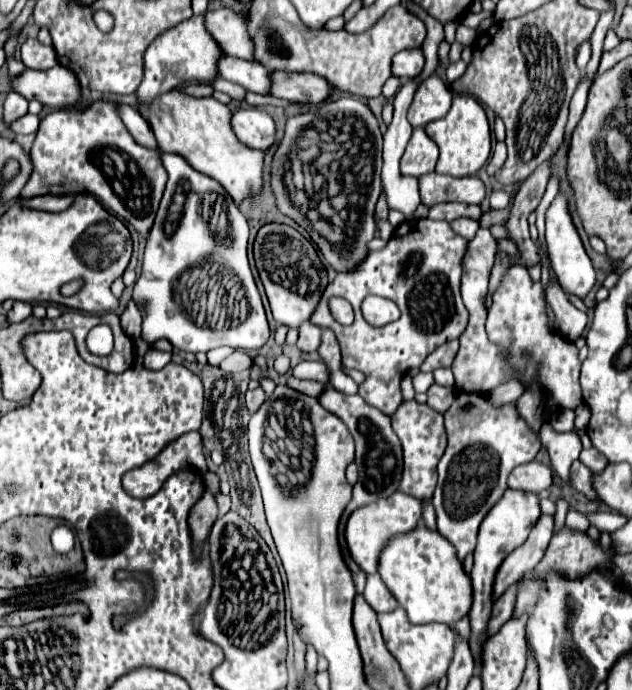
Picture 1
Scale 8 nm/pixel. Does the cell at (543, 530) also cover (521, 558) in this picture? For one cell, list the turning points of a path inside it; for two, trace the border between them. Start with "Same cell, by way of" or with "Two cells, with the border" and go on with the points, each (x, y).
Same cell, by way of (535, 545)

